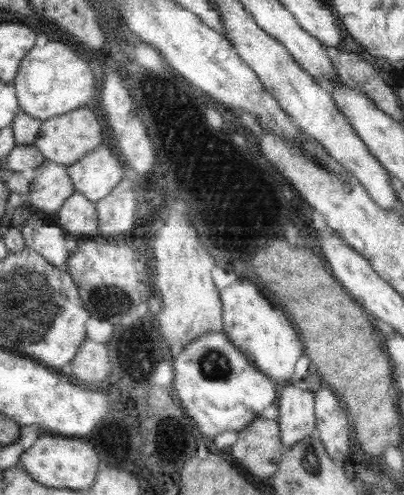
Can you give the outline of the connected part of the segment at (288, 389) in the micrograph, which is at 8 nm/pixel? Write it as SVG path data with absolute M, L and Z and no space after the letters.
M283 384L277 401L279 440L287 448L315 433L313 393Z

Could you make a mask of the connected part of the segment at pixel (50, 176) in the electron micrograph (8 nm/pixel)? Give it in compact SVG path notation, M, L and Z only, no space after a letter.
M45 160L33 170L33 188L28 206L32 211L55 216L63 204L77 192L72 182L69 166Z

